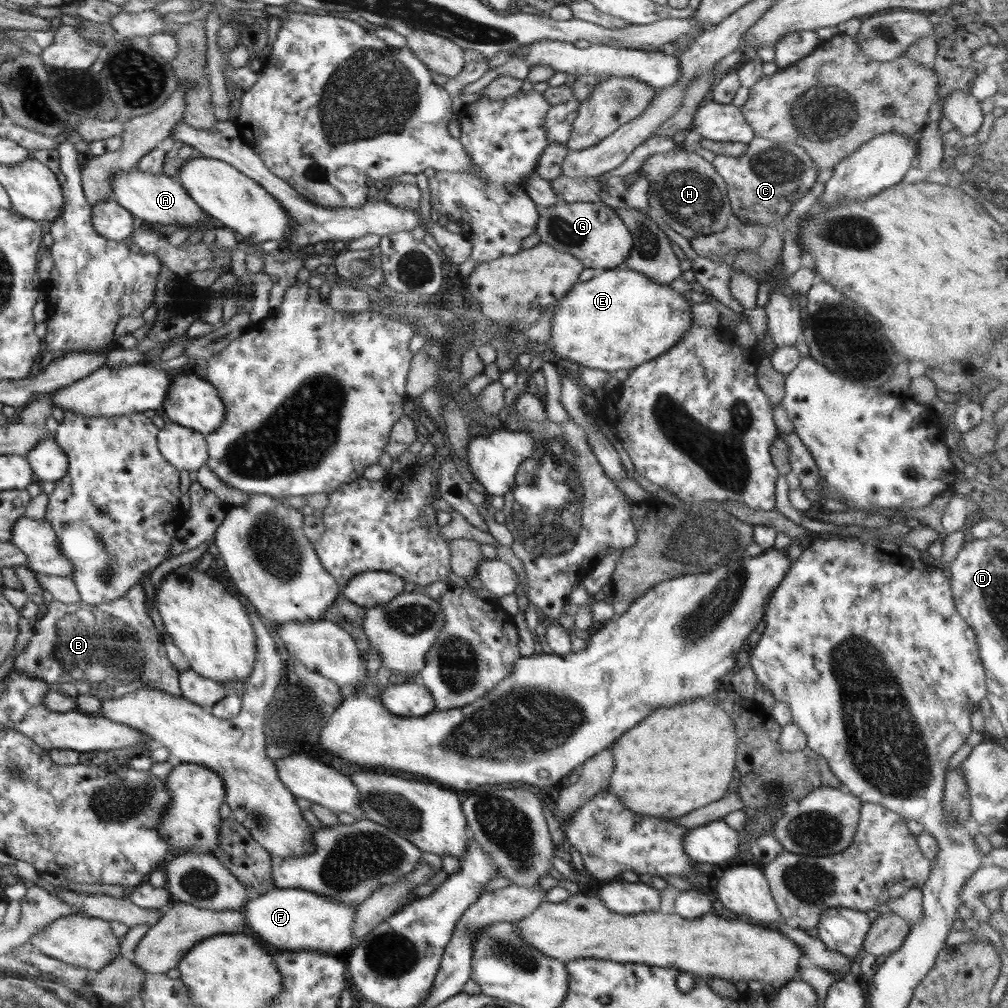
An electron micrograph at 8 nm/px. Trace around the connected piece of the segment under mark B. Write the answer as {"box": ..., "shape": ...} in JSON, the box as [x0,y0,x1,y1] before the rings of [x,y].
{"box":[10,583,180,702],"shape":[[[140,583],[135,584],[124,596],[112,602],[93,606],[84,604],[82,600],[64,603],[52,598],[44,616],[40,620],[34,620],[33,625],[34,634],[26,648],[16,657],[10,673],[18,671],[51,685],[74,684],[79,694],[93,695],[101,702],[112,701],[112,698],[122,699],[124,695],[130,695],[142,688],[158,689],[180,699],[179,672],[168,660],[164,638],[152,623],[146,609],[146,593]]]}

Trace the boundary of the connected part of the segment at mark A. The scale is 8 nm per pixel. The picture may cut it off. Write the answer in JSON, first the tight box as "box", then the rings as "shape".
{"box":[111,167,211,228],"shape":[[[137,167],[128,172],[119,170],[113,176],[111,185],[113,186],[112,200],[116,201],[119,206],[125,207],[134,217],[142,219],[146,223],[158,222],[160,225],[178,225],[179,228],[191,228],[198,227],[200,222],[206,222],[211,218],[210,215],[207,215],[194,203],[194,200],[192,200],[177,178],[170,177],[164,173],[156,175],[150,172],[142,172]]]}

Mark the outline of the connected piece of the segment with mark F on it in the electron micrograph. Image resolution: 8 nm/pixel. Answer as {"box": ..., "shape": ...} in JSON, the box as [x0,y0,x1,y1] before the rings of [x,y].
{"box":[243,888,357,955],"shape":[[[276,888],[248,901],[243,909],[245,924],[273,949],[323,950],[338,955],[350,950],[352,924],[357,913],[357,906],[353,904],[344,904],[301,888]]]}

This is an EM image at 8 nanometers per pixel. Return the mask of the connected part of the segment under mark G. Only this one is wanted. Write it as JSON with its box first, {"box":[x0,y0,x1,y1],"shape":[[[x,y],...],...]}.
{"box":[534,201,633,269],"shape":[[[601,201],[562,203],[550,207],[538,205],[538,213],[540,219],[536,222],[534,234],[540,238],[540,244],[570,253],[585,269],[616,269],[628,259],[632,251],[633,236],[630,236],[630,232],[626,230],[624,222],[618,218],[614,209]]]}

